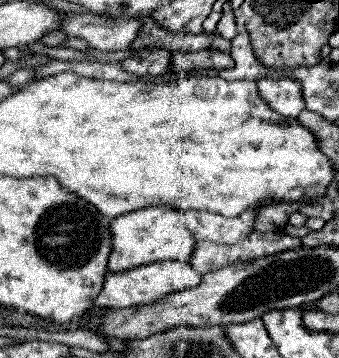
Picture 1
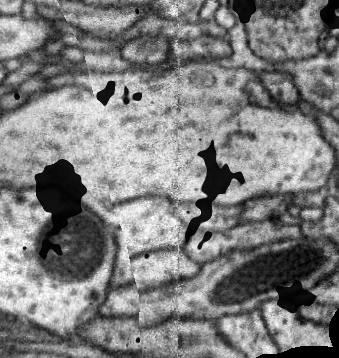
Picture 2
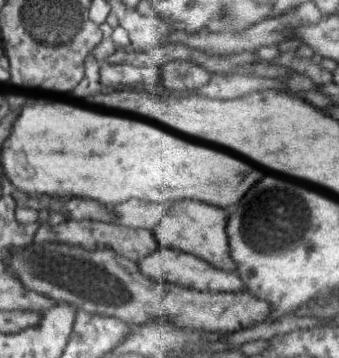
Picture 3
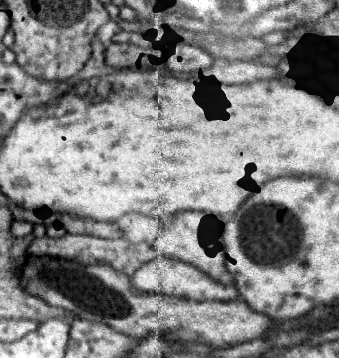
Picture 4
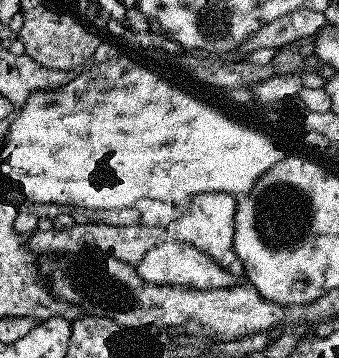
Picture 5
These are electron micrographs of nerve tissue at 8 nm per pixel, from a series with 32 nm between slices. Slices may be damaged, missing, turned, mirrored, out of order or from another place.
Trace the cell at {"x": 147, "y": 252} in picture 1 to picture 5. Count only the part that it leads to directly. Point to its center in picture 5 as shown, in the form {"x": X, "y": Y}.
{"x": 208, "y": 222}

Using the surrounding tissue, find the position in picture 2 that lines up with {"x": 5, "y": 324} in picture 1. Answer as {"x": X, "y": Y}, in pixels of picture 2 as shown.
{"x": 8, "y": 335}

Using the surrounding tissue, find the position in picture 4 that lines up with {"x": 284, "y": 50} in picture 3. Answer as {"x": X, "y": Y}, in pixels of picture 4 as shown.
{"x": 287, "y": 39}

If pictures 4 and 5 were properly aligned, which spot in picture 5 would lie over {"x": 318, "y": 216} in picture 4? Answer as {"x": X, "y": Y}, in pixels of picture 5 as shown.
{"x": 333, "y": 196}

